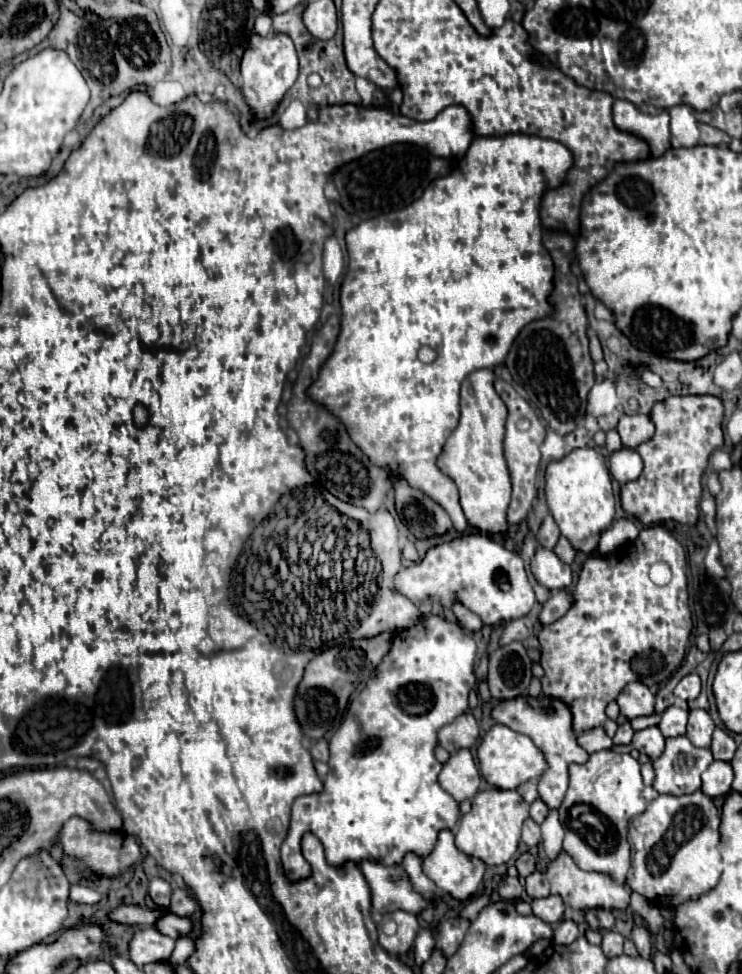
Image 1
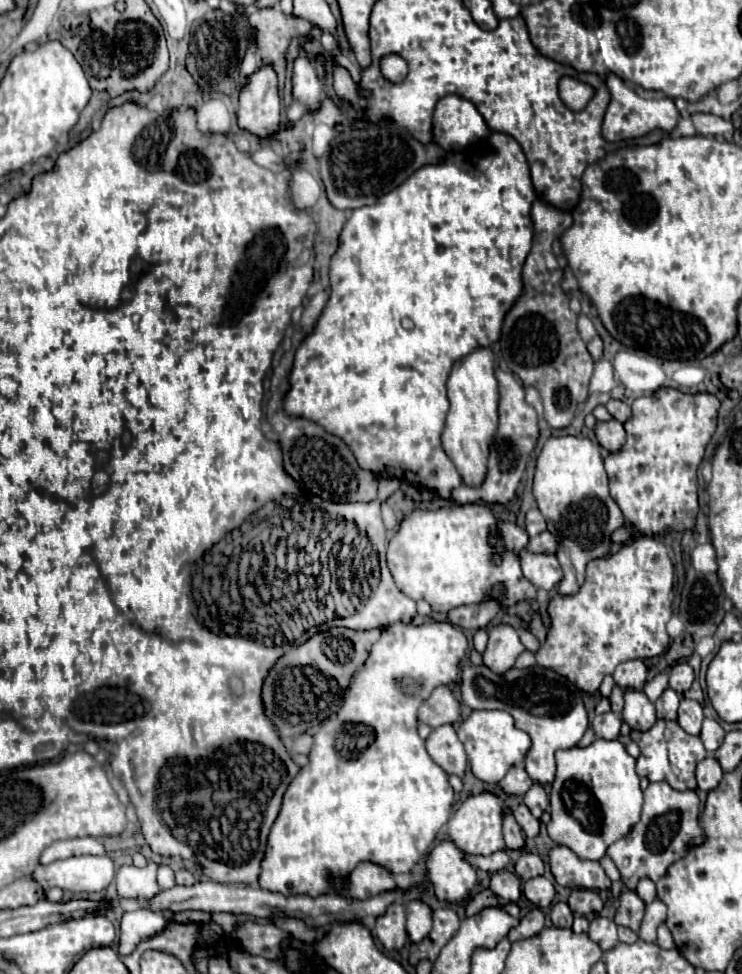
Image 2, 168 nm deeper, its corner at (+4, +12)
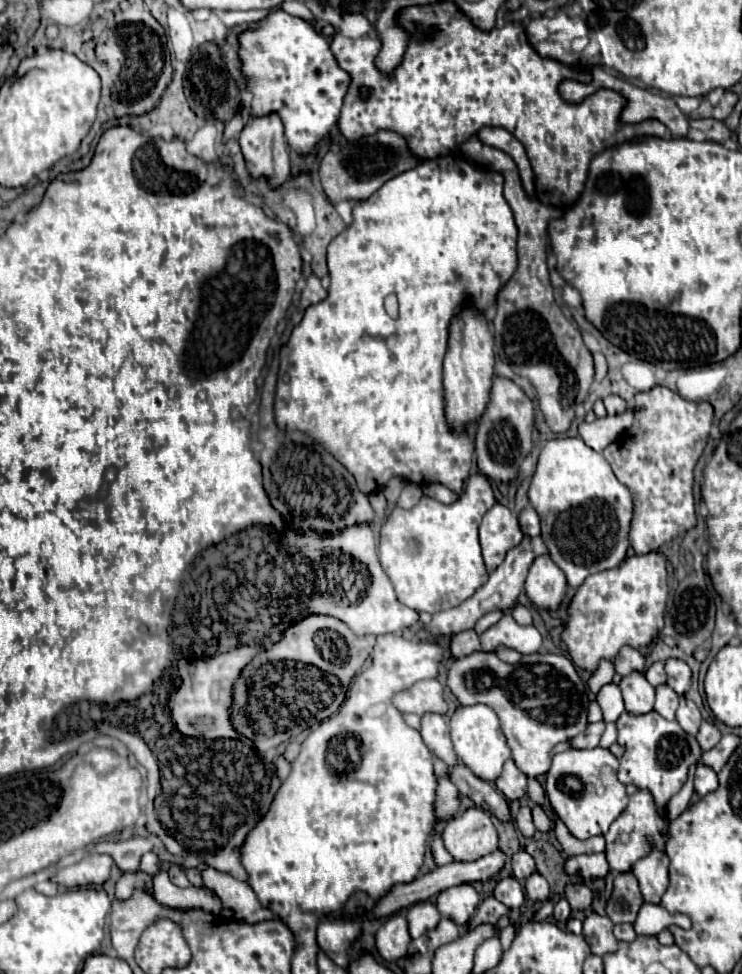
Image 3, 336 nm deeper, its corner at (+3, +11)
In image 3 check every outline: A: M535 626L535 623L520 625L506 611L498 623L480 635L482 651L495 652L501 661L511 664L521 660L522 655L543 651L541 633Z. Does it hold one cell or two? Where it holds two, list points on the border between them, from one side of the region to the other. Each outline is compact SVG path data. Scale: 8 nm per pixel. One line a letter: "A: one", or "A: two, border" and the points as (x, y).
A: two, border (495, 651), (500, 645), (506, 645), (521, 655)

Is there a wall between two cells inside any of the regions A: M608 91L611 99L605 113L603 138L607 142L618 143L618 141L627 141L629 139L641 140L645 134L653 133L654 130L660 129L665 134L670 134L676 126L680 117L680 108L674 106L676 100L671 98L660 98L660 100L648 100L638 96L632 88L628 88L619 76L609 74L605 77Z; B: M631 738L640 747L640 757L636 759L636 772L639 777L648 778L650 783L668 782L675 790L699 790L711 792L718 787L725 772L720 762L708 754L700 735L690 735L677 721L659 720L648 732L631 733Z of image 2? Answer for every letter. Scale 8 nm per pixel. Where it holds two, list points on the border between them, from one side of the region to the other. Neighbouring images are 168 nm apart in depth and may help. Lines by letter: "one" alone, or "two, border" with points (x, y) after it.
A: one
B: two, border (708, 754), (695, 766), (694, 776), (697, 787)

